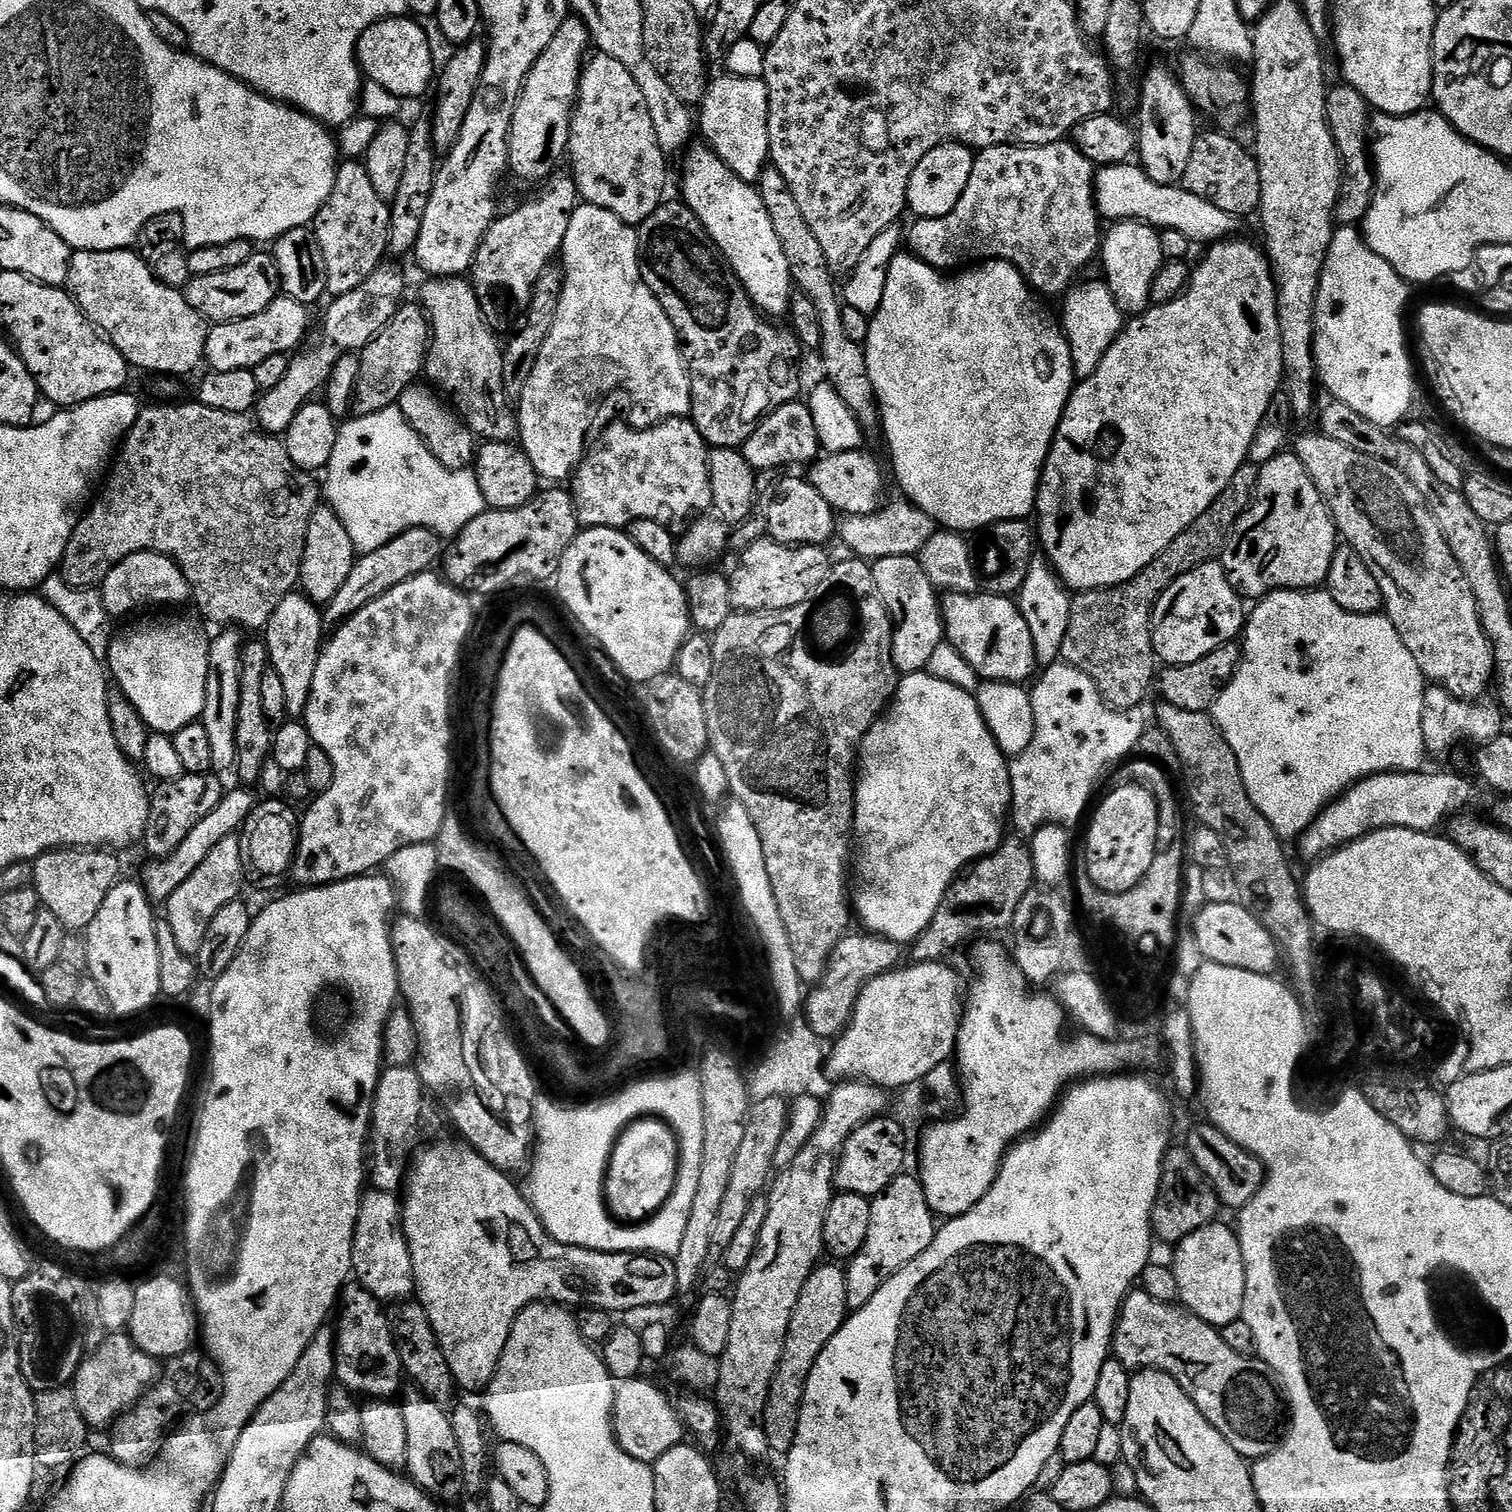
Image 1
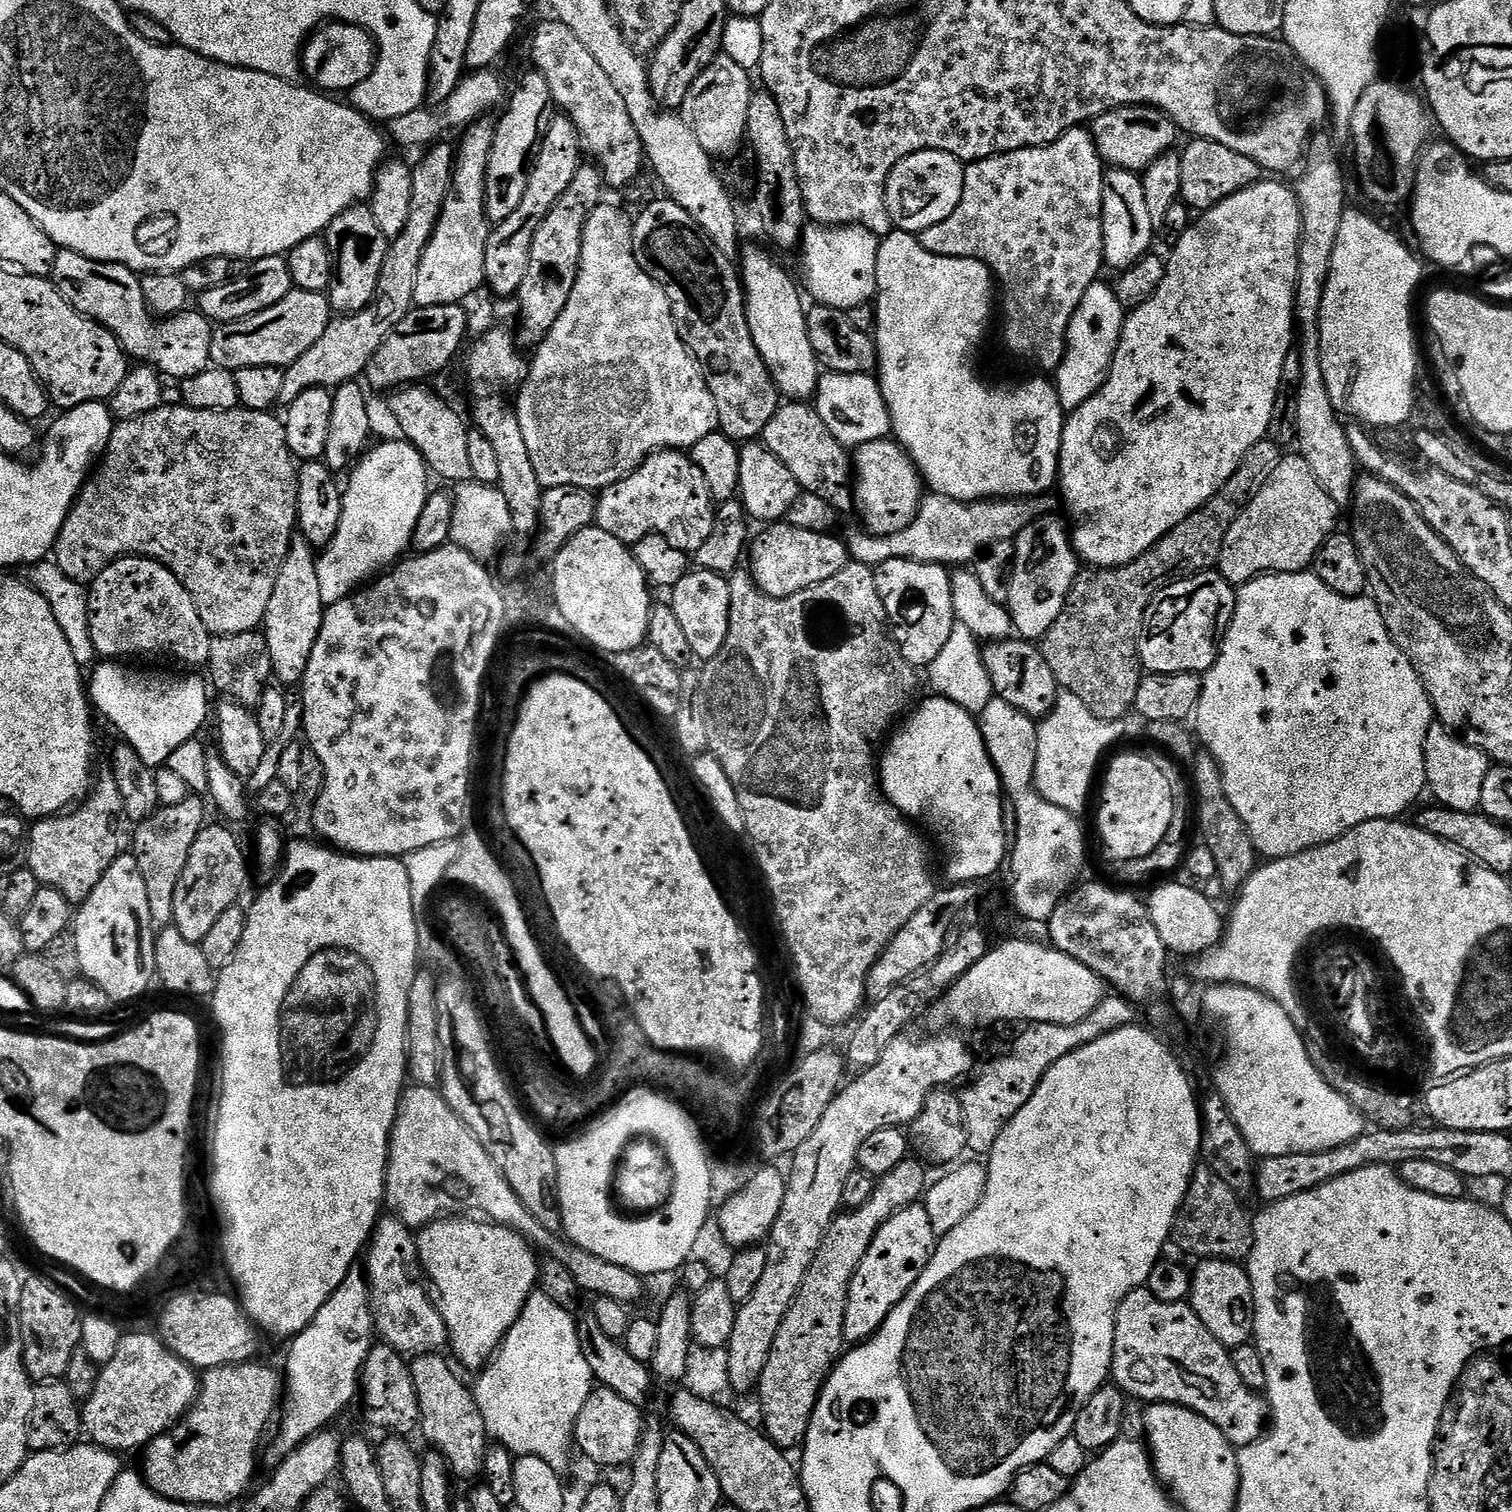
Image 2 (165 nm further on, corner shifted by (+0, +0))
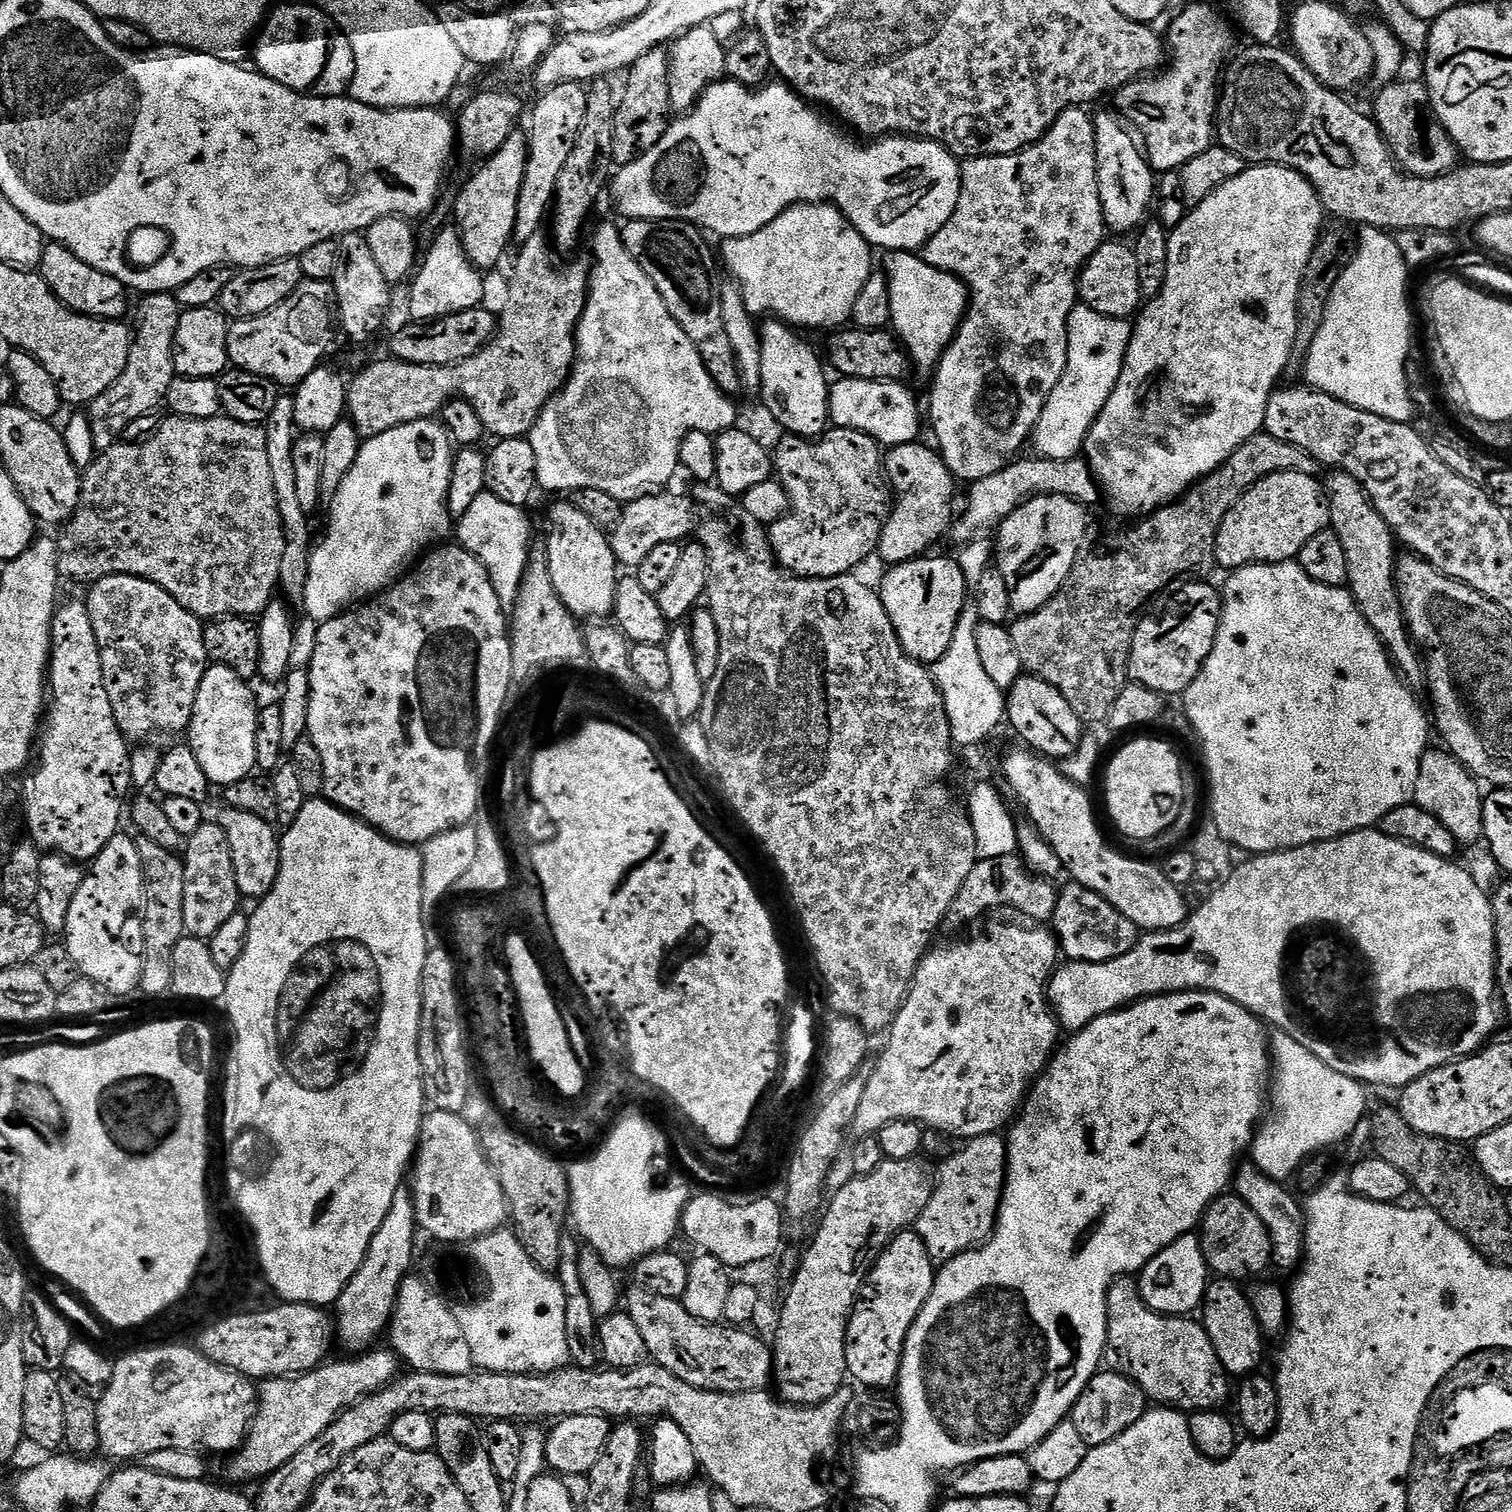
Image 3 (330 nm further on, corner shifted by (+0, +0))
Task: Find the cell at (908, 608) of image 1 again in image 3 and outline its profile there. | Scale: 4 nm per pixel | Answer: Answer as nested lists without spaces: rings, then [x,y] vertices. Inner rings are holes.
[[[936,554],[891,565],[884,581],[878,584],[880,601],[898,634],[904,653],[925,666],[935,664],[942,654],[946,654],[966,599],[966,581],[959,563],[955,559],[932,555]]]

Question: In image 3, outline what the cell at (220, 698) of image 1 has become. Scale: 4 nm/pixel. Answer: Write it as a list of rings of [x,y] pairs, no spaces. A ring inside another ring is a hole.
[[[221,807],[218,823],[226,830],[226,842],[230,842],[230,858],[234,862],[234,882],[241,897],[259,902],[268,895],[282,870],[282,840],[271,828],[269,821],[258,814],[240,809]]]

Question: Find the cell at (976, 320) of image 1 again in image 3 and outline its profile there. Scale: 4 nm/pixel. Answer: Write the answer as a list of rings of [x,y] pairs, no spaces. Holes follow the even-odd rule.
[[[890,252],[883,258],[882,271],[890,286],[891,327],[915,367],[935,369],[968,311],[968,285],[954,274],[930,266],[916,252]]]

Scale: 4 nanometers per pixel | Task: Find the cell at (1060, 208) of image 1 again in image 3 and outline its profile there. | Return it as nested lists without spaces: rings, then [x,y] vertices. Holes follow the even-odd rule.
[[[1073,106],[1057,118],[1054,126],[1039,142],[1031,148],[1023,148],[1009,156],[974,156],[965,159],[960,164],[960,197],[954,214],[950,214],[950,222],[938,230],[924,243],[922,259],[930,266],[954,274],[968,285],[970,303],[964,321],[956,332],[956,337],[948,344],[948,349],[942,354],[940,363],[934,369],[936,381],[932,384],[932,393],[928,396],[926,416],[932,419],[932,432],[936,435],[934,441],[940,457],[952,471],[957,481],[967,482],[969,485],[982,478],[990,478],[990,474],[998,474],[1008,464],[1011,464],[1016,452],[1023,444],[1029,443],[1033,428],[1062,374],[1066,370],[1068,357],[1068,319],[1076,308],[1080,294],[1080,272],[1085,262],[1105,243],[1106,225],[1104,211],[1098,190],[1098,161],[1096,161],[1096,125],[1091,115],[1087,116],[1085,109]]]

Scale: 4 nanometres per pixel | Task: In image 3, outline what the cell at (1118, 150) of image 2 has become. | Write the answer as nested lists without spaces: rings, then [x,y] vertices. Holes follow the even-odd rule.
[[[1192,2],[1181,9],[1166,33],[1166,44],[1170,49],[1170,63],[1166,70],[1131,80],[1125,88],[1118,88],[1114,93],[1115,111],[1142,141],[1142,151],[1152,165],[1153,173],[1177,171],[1190,162],[1190,158],[1198,158],[1202,150],[1213,147],[1216,140],[1220,79],[1229,63],[1228,55],[1237,51],[1237,29],[1233,21],[1219,7],[1216,8]]]

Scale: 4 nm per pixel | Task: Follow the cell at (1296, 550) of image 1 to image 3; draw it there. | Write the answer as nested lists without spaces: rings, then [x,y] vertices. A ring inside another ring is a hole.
[[[1275,472],[1264,476],[1250,490],[1246,490],[1233,508],[1226,514],[1216,539],[1216,564],[1235,570],[1251,564],[1286,564],[1299,557],[1302,546],[1314,538],[1314,534],[1329,531],[1332,519],[1325,485],[1315,480],[1312,472]]]

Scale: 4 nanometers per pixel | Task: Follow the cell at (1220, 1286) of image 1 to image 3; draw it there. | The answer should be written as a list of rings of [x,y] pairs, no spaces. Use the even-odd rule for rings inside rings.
[[[1216,1278],[1208,1285],[1202,1305],[1202,1323],[1210,1334],[1210,1342],[1232,1378],[1251,1376],[1264,1360],[1266,1337],[1248,1301],[1247,1291],[1237,1281]]]

